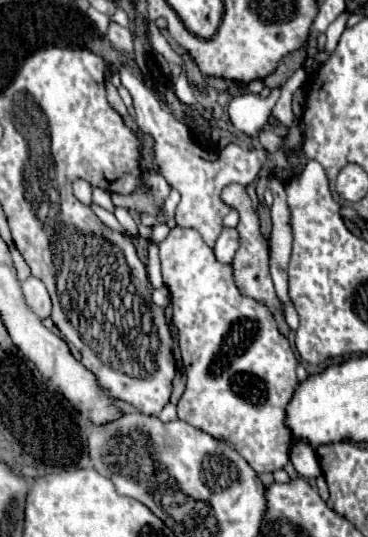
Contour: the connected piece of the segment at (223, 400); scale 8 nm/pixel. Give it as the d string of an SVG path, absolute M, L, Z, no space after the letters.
M129 210L129 213L137 222L139 236L143 236L147 242L151 244L157 244L159 248L159 258L161 258L161 272L163 272L163 282L165 286L169 288L171 292L171 306L173 306L173 324L179 328L179 350L181 350L181 356L183 356L183 368L187 372L187 388L185 388L185 394L181 396L179 404L177 404L177 412L179 412L179 420L211 434L213 438L217 440L225 440L231 448L235 448L247 462L249 466L257 472L257 474L263 474L263 472L275 472L279 468L285 468L285 464L289 462L289 450L293 446L293 434L289 432L287 424L285 424L285 416L287 416L287 404L289 400L293 398L293 392L297 388L297 356L293 354L293 348L289 346L287 338L281 336L281 332L277 330L277 322L273 318L273 314L259 302L243 296L239 292L239 288L235 286L235 280L233 280L233 270L231 270L231 264L221 264L217 262L213 250L201 240L201 234L193 228L181 228L181 226L175 226L169 236L163 240L163 242L153 242L153 234L151 234L151 228L143 226L141 224L140 217L134 210Z

